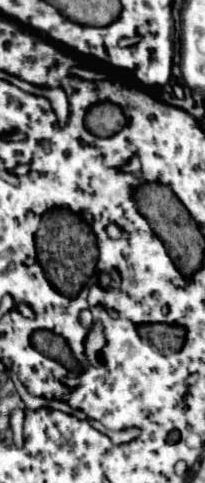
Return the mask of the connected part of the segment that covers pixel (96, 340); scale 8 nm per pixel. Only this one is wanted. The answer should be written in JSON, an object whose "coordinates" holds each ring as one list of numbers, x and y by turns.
{"coordinates":[[96,322,92,326,85,339,85,355,88,359,89,366,99,366,100,361,98,359,98,354,101,349,106,345,107,341,104,335,103,327,101,322]]}

